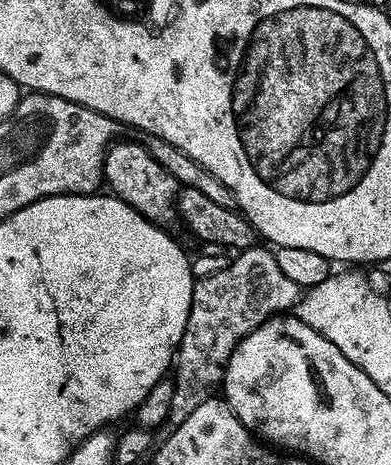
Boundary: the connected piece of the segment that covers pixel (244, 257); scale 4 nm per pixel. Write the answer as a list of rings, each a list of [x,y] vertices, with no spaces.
[[[260,248],[239,250],[225,269],[219,269],[193,284],[186,331],[174,358],[174,376],[171,378],[174,383],[174,399],[170,415],[156,431],[159,442],[169,438],[201,403],[217,396],[224,383],[224,372],[230,355],[243,337],[250,335],[250,331],[272,317],[295,310],[300,302],[300,285],[293,283],[279,269],[278,259],[271,248]]]

